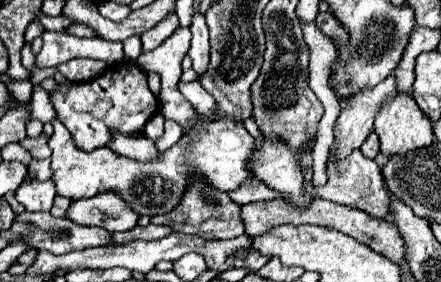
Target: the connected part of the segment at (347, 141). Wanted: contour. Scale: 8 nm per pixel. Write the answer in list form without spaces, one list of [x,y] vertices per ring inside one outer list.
[[[388,76],[384,82],[380,82],[374,88],[366,88],[362,94],[358,94],[358,104],[346,112],[346,116],[338,116],[336,120],[336,146],[334,158],[348,156],[354,148],[360,148],[366,136],[372,132],[374,118],[380,112],[382,104],[394,100],[396,96],[396,76]]]

